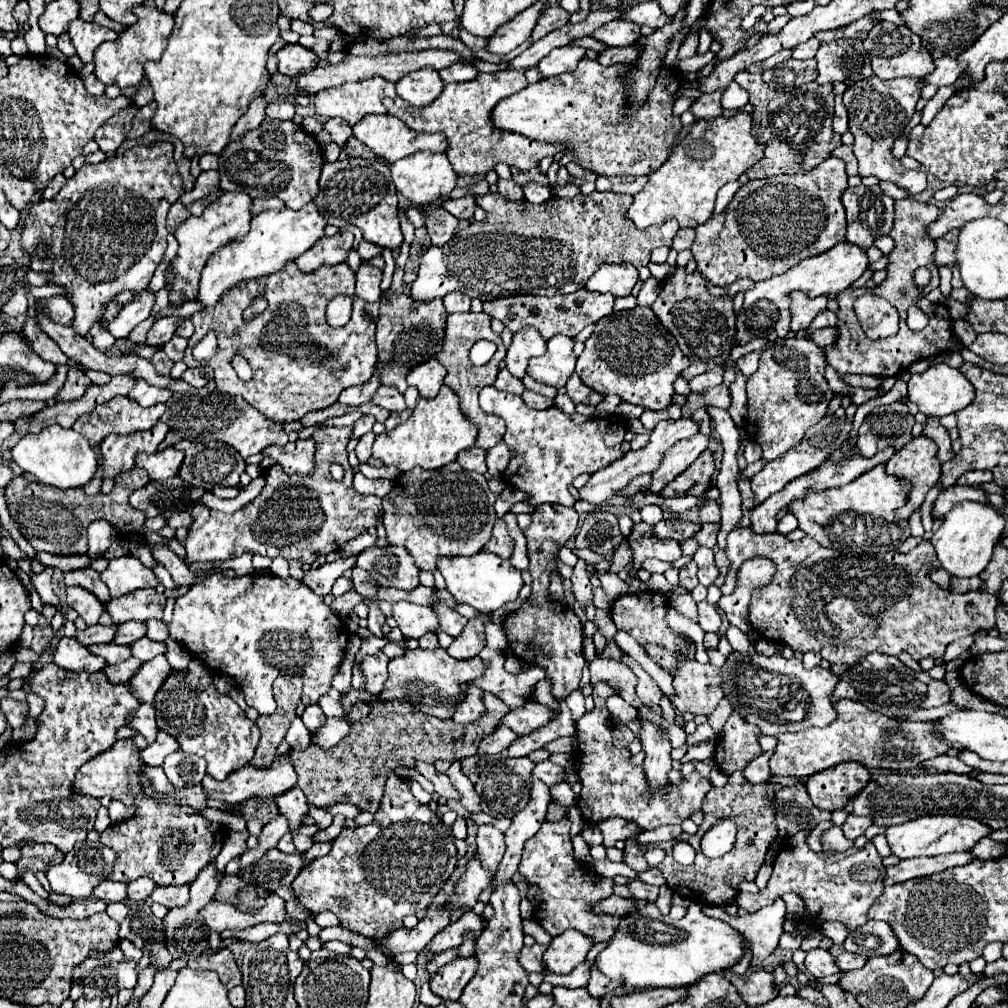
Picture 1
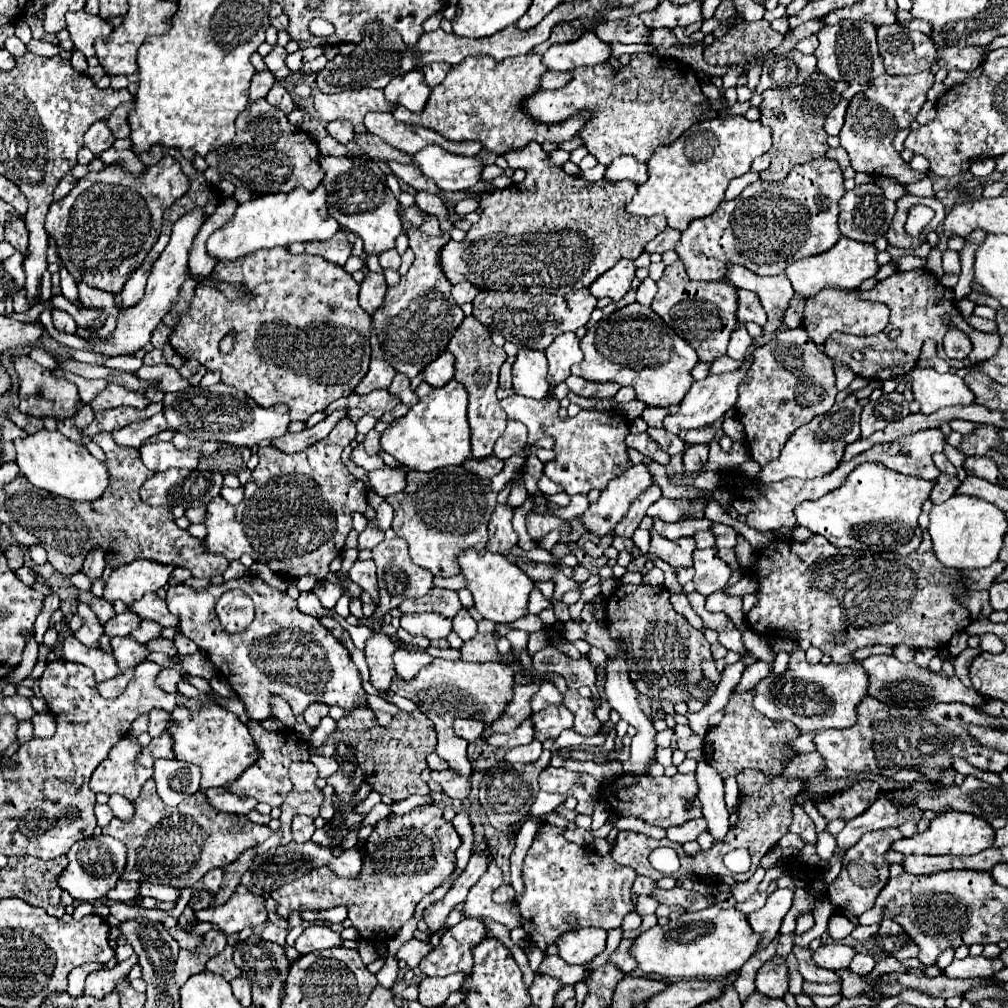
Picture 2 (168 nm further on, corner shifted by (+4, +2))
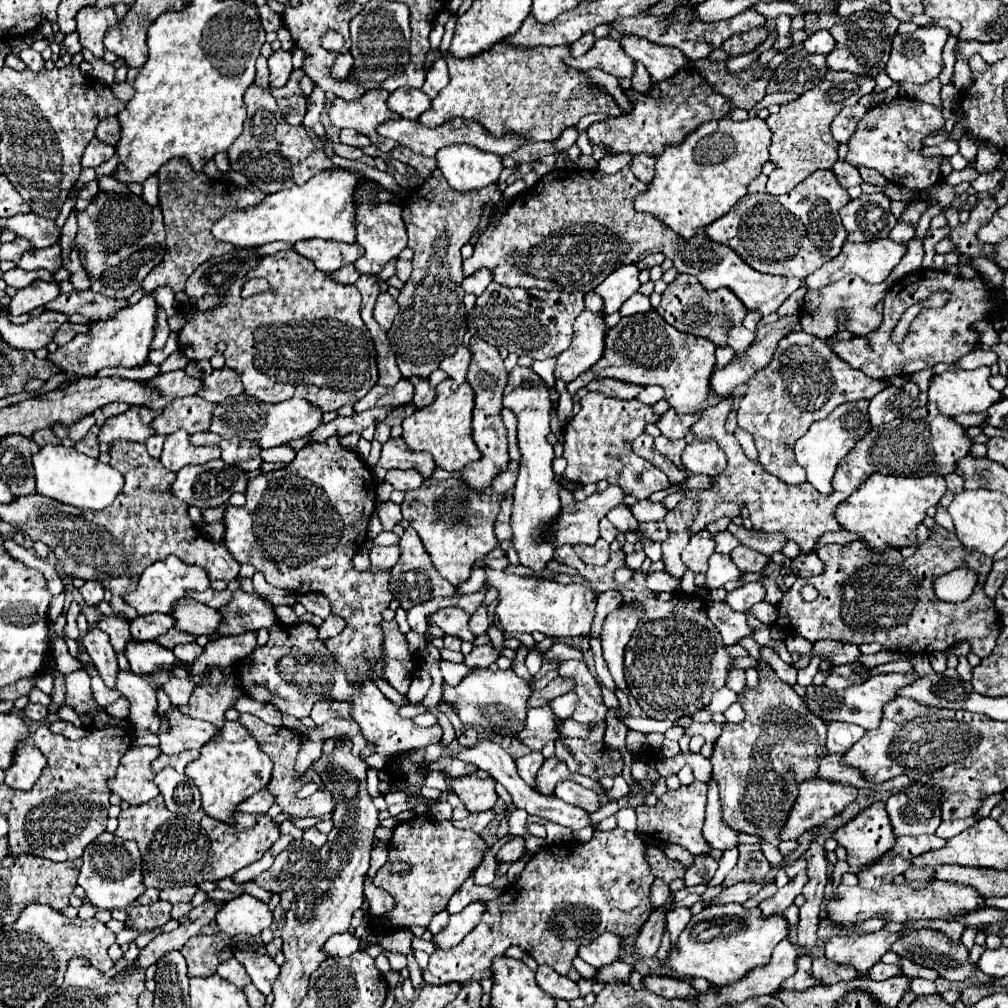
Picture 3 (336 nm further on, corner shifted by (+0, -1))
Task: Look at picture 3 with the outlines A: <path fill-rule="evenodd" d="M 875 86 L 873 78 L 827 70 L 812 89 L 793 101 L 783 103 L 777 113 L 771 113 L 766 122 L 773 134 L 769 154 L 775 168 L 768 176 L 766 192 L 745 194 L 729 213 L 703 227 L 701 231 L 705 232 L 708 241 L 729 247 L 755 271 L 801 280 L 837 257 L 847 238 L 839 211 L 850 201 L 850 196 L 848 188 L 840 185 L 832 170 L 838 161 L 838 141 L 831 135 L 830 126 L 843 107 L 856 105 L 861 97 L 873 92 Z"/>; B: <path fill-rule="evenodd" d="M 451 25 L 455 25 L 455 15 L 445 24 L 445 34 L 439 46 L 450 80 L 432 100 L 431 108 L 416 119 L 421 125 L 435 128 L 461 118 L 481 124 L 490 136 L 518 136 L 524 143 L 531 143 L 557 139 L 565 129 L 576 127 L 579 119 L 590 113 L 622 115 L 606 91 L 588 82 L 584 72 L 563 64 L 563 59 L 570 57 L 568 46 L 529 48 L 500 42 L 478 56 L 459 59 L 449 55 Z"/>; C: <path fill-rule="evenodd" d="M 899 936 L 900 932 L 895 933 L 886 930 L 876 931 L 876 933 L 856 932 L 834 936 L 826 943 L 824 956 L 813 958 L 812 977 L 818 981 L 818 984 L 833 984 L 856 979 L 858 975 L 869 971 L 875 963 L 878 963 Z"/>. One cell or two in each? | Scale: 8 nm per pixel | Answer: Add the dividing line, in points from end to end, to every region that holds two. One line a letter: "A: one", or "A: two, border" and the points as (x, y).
A: two, border (831, 169), (819, 168), (811, 172), (782, 194), (766, 192)
B: one
C: two, border (823, 956), (839, 964), (852, 967), (859, 974)

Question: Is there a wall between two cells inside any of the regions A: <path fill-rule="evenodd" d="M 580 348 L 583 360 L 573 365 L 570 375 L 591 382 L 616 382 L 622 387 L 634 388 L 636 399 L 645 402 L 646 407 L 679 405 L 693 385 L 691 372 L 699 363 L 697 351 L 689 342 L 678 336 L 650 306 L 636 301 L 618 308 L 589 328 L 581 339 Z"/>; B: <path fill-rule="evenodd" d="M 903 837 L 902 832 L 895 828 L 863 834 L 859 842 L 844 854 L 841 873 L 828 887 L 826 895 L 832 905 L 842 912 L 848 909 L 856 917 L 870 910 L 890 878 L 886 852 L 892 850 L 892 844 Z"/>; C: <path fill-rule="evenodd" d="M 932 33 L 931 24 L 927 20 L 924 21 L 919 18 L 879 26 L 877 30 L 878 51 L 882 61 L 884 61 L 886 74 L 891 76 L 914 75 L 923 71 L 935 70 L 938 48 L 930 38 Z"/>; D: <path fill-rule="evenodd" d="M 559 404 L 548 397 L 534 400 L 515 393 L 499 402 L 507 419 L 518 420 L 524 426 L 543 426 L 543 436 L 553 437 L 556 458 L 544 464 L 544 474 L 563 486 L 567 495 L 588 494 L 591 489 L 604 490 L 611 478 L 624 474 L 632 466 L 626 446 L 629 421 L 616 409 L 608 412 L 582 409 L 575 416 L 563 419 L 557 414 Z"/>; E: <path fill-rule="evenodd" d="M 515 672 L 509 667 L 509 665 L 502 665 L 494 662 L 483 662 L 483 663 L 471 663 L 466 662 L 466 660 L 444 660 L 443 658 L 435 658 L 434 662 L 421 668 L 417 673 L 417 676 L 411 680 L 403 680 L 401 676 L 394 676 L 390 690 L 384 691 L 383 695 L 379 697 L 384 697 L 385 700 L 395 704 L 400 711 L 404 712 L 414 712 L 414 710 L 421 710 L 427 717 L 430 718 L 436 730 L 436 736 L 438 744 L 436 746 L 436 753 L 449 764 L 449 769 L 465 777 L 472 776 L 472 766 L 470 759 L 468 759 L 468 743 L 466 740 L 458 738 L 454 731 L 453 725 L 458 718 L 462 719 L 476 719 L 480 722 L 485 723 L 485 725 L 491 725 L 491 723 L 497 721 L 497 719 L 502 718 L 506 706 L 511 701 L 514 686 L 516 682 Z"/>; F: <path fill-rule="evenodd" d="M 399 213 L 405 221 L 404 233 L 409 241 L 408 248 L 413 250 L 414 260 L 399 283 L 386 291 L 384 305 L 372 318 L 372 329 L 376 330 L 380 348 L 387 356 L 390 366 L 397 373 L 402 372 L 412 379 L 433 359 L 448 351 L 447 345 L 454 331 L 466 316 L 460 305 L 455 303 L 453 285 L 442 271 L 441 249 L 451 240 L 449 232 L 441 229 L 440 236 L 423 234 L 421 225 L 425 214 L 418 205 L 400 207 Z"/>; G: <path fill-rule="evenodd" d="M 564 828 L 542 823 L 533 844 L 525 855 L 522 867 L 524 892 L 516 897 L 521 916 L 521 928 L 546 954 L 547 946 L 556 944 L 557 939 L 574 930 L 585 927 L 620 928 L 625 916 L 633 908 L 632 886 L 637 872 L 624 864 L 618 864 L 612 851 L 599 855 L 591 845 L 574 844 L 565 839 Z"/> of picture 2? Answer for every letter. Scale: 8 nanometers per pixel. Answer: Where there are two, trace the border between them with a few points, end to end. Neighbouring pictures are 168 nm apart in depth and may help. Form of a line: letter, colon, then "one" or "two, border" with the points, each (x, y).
A: one
B: one
C: two, border (897, 21), (900, 21), (912, 31), (921, 31), (929, 37)
D: one
E: two, border (390, 691), (410, 699), (418, 709)
F: one
G: one

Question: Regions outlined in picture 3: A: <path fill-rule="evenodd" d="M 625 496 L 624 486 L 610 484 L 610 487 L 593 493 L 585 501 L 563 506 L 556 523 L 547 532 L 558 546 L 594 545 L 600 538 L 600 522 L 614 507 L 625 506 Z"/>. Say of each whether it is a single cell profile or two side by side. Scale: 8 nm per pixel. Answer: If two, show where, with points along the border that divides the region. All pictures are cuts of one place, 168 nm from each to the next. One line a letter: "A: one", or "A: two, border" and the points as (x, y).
A: one

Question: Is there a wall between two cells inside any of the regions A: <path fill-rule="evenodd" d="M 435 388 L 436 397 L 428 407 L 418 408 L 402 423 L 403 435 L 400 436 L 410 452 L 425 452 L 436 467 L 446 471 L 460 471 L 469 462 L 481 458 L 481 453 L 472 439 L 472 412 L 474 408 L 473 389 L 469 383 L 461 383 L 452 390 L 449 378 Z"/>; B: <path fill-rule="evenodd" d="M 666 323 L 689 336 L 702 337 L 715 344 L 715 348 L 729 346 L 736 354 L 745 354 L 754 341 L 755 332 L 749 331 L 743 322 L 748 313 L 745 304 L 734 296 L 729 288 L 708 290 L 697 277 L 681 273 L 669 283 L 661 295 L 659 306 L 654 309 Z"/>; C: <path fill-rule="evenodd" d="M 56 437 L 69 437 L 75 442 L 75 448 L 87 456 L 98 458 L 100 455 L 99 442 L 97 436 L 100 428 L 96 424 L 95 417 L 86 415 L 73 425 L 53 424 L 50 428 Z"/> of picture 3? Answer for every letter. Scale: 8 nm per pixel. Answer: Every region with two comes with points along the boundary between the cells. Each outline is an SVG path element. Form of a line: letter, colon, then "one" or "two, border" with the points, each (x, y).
A: one
B: two, border (742, 324), (738, 324), (728, 331), (726, 339), (728, 345)
C: two, border (95, 424), (85, 434), (75, 442)

